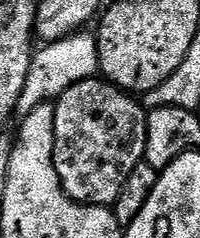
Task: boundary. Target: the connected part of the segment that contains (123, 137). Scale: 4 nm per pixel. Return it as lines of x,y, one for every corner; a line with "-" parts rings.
92,78
69,86
69,90
54,101
55,169
61,186
72,200
78,200
80,204
114,205
129,174
133,174
138,164
144,163
148,109
135,100
138,99
132,93
124,92
116,84
108,84
102,78

